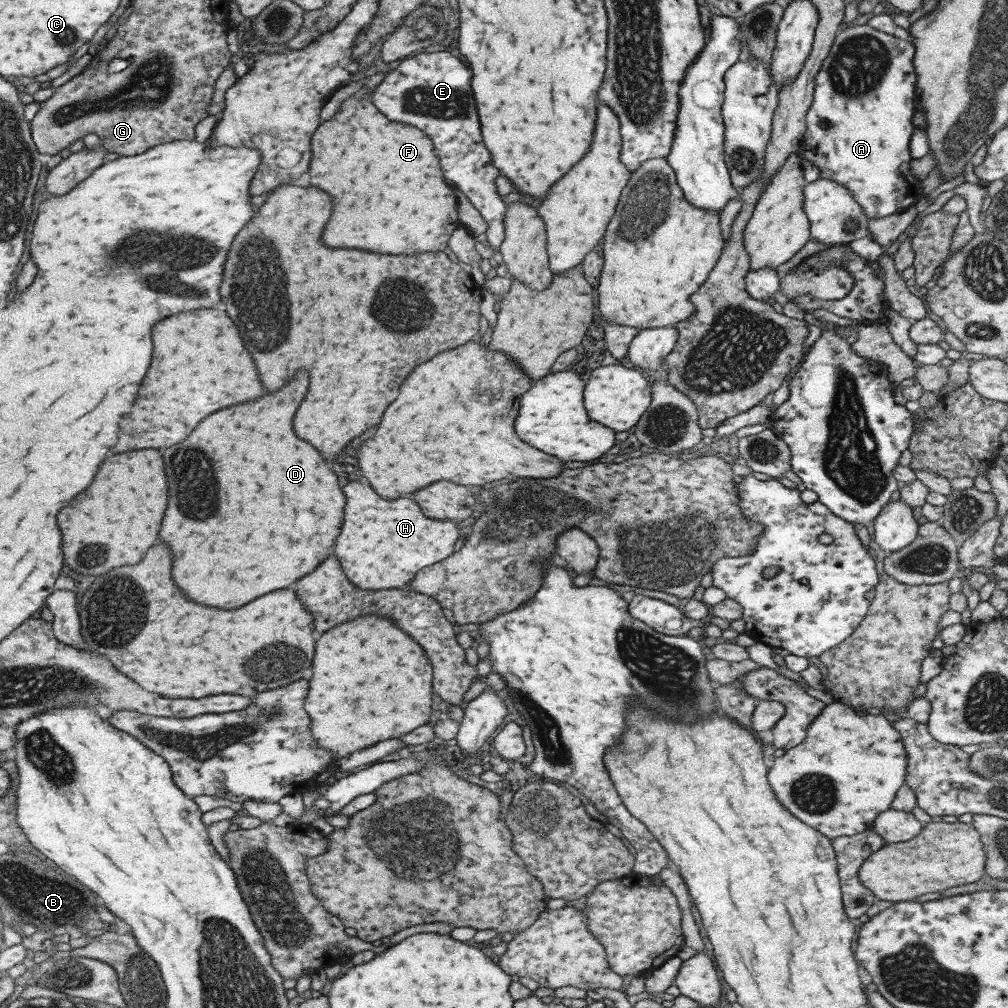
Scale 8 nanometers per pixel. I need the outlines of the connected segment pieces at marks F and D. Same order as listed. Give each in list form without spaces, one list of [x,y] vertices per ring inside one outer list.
[[[361,95],[348,98],[345,102],[342,102],[337,114],[329,120],[322,121],[319,134],[314,134],[314,136],[313,150],[315,150],[315,158],[313,158],[313,164],[311,164],[311,184],[327,190],[335,198],[335,218],[331,218],[331,222],[327,224],[327,234],[323,236],[323,238],[327,238],[327,246],[331,246],[331,248],[375,250],[379,254],[411,254],[411,252],[435,252],[435,250],[439,252],[439,250],[443,251],[446,248],[450,234],[459,226],[456,211],[457,201],[453,190],[443,180],[439,160],[433,154],[431,139],[422,130],[402,122],[391,121],[370,100]]]
[[[303,370],[295,376],[295,380],[291,380],[287,386],[283,386],[283,390],[279,390],[279,392],[267,392],[259,400],[237,404],[237,406],[231,406],[231,408],[211,414],[207,420],[203,420],[193,430],[193,434],[187,440],[183,440],[183,444],[171,446],[163,452],[165,462],[167,462],[167,476],[171,482],[171,506],[167,510],[169,518],[165,518],[165,522],[163,522],[163,542],[167,542],[175,550],[175,582],[179,582],[179,586],[183,586],[183,590],[187,590],[187,596],[191,596],[207,606],[219,606],[225,610],[239,608],[239,606],[245,606],[245,604],[257,600],[259,596],[287,588],[289,584],[301,580],[303,576],[317,570],[333,554],[331,548],[333,548],[337,536],[341,534],[341,526],[345,520],[347,496],[341,490],[339,476],[331,470],[331,466],[319,454],[319,450],[315,446],[311,446],[309,442],[301,440],[293,430],[295,412],[299,410],[301,402],[305,400],[307,390],[309,390],[309,374]]]

